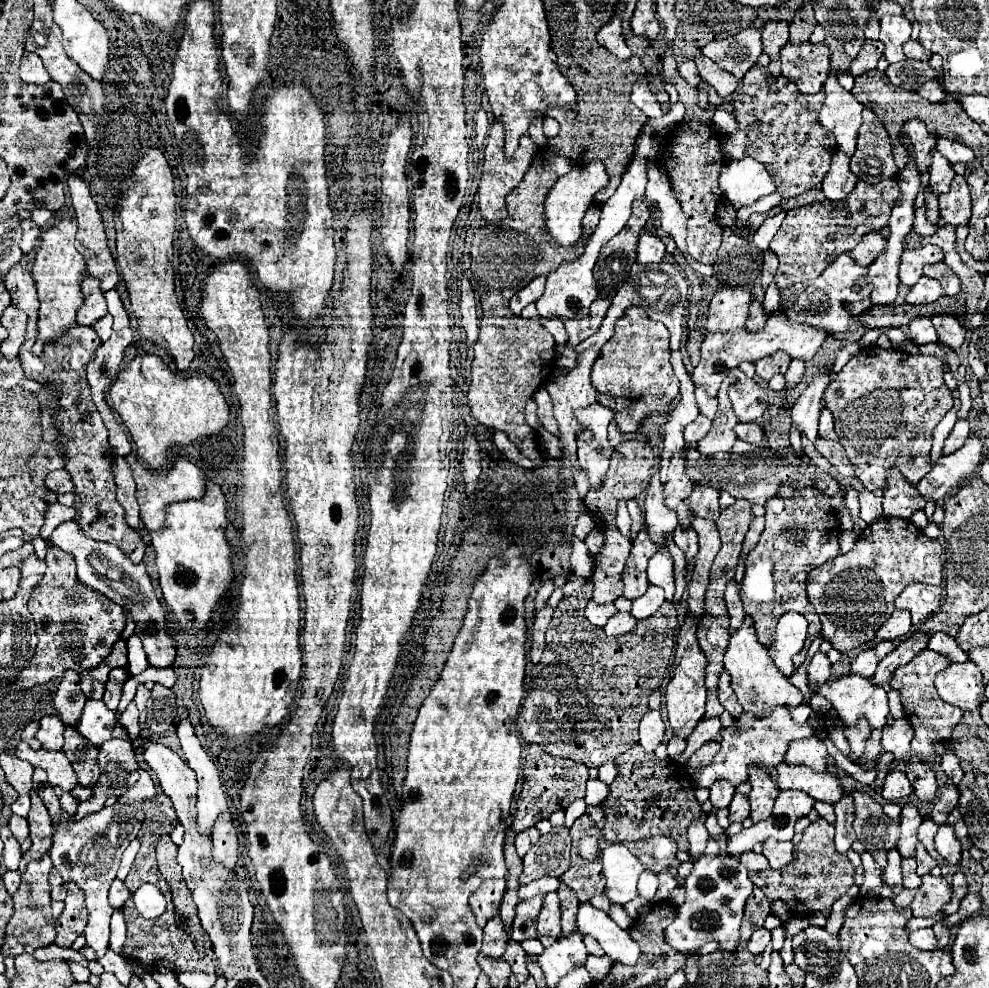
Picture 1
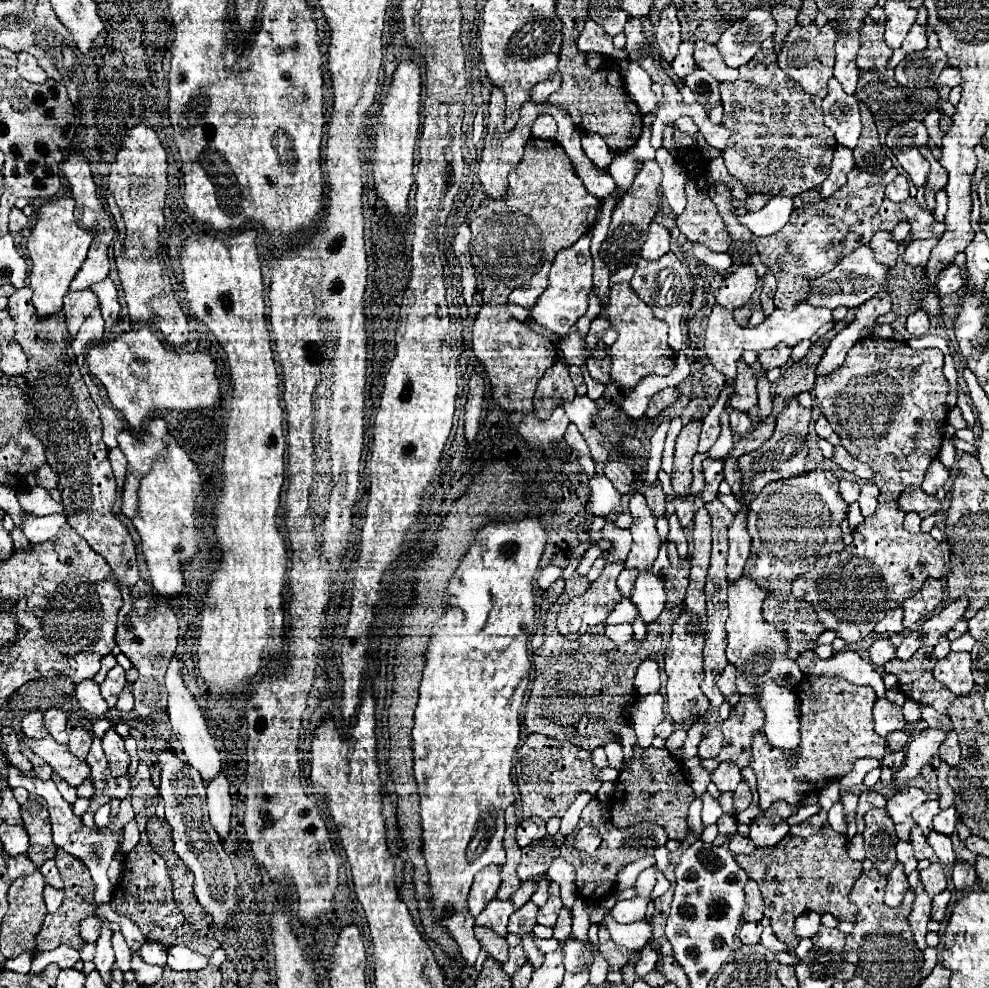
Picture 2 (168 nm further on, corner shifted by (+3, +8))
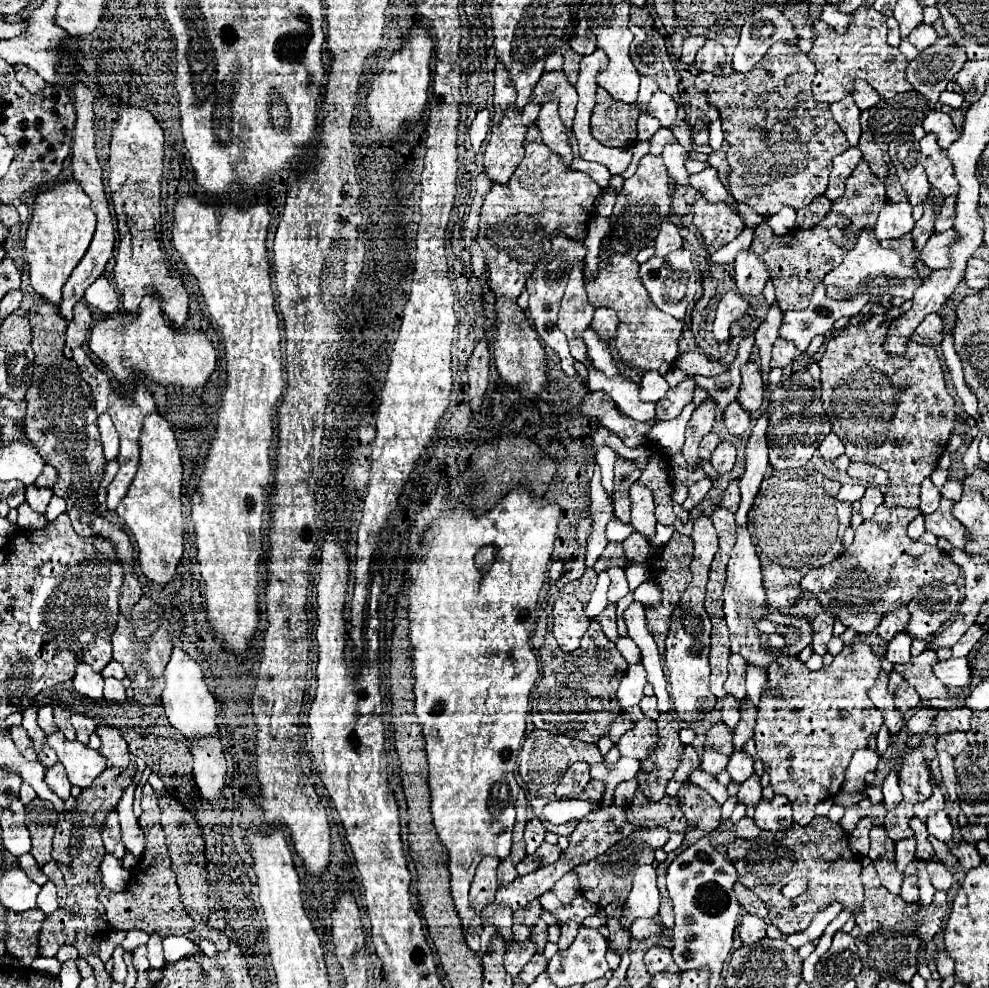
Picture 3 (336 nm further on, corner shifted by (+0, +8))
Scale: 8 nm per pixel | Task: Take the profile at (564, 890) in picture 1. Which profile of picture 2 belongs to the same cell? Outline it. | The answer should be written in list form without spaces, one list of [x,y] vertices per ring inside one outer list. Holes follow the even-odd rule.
[[[562,908],[560,910],[560,916],[558,916],[558,922],[554,926],[554,938],[556,940],[568,940],[570,938],[570,932],[572,932],[572,916],[568,912],[568,908]]]

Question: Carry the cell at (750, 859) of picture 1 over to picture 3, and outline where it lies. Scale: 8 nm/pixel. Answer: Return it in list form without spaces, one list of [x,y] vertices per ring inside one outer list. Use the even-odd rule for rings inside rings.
[[[741,818],[739,822],[737,822],[737,826],[735,826],[735,836],[737,838],[743,838],[743,840],[753,840],[753,838],[757,838],[759,836],[759,828],[755,826],[755,822],[751,820],[751,818]]]

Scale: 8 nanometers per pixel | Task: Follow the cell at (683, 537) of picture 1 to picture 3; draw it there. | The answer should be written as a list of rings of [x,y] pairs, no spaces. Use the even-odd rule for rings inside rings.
[[[705,478],[705,480],[701,480],[701,482],[697,482],[697,484],[693,484],[691,488],[689,488],[689,498],[681,504],[687,512],[691,512],[705,496],[707,496],[707,492],[711,490],[711,480],[709,478]]]

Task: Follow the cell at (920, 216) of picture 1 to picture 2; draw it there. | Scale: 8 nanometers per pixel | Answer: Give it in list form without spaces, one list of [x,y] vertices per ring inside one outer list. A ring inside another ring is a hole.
[[[922,146],[920,148],[920,154],[930,162],[930,174],[928,174],[928,182],[926,182],[925,188],[925,200],[927,202],[927,209],[933,212],[936,201],[935,194],[938,190],[942,190],[948,182],[948,172],[940,166],[940,162],[932,156],[930,148],[928,146]]]

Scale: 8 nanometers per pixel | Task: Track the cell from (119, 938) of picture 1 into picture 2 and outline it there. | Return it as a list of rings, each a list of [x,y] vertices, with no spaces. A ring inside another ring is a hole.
[[[114,934],[112,936],[112,948],[116,952],[116,966],[122,970],[122,972],[128,972],[130,970],[130,956],[132,956],[132,950],[128,948],[126,940],[122,934]]]

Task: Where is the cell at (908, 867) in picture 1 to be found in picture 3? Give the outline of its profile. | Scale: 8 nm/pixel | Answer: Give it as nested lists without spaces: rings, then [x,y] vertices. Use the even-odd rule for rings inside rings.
[[[905,838],[895,842],[895,852],[897,852],[897,868],[899,872],[905,872],[905,868],[915,860],[915,840],[913,838]]]

